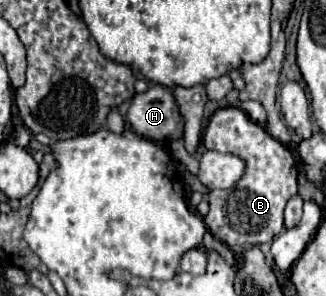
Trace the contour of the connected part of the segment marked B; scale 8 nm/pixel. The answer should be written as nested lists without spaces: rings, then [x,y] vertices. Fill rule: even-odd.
[[[224,107],[212,115],[208,129],[204,133],[204,145],[208,149],[220,151],[220,153],[234,153],[246,161],[246,173],[234,187],[230,187],[226,191],[216,191],[216,193],[212,191],[210,213],[204,217],[208,231],[216,239],[224,241],[230,249],[240,249],[246,245],[260,245],[260,243],[272,241],[284,229],[284,215],[282,213],[284,213],[288,199],[298,193],[298,183],[296,183],[298,165],[296,165],[294,155],[280,141],[270,137],[264,127],[256,125],[240,107]]]

